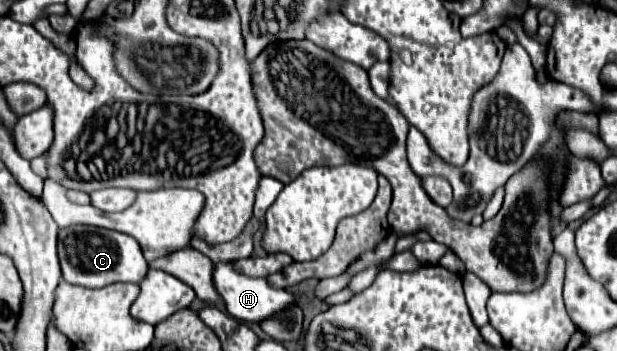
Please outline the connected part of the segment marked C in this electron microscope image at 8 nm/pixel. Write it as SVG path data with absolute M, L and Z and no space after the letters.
M70 226L60 230L58 256L64 280L84 288L104 288L114 282L140 284L150 270L136 238L94 226Z

